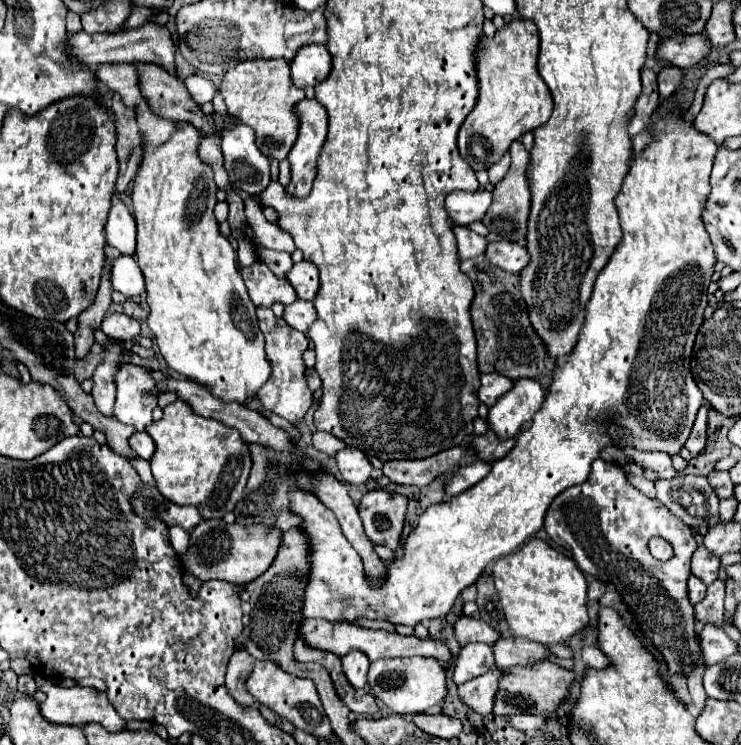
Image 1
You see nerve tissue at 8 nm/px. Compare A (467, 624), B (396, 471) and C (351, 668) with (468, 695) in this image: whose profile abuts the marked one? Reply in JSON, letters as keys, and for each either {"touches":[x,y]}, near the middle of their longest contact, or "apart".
{"A":"apart","B":"apart","C":"apart"}

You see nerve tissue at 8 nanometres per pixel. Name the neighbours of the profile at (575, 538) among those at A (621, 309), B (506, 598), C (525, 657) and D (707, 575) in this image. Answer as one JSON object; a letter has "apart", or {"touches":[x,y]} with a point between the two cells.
{"A":{"touches":[565,489]},"B":{"touches":[577,564]},"C":"apart","D":{"touches":[691,557]}}

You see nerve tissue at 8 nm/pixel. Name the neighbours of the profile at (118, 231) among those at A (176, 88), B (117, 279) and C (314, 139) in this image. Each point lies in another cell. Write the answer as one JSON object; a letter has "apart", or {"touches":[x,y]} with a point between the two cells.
{"A":"apart","B":{"touches":[126,254]},"C":"apart"}

